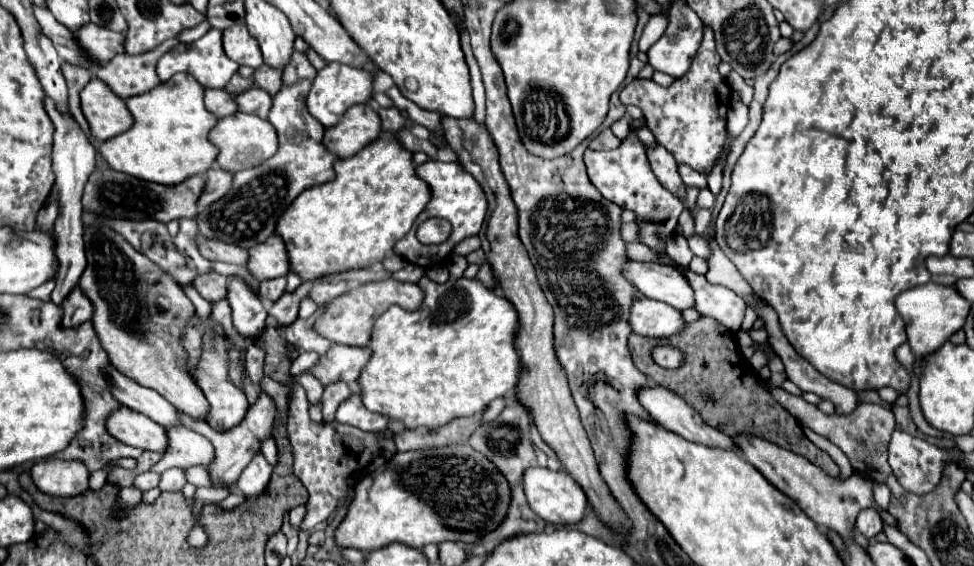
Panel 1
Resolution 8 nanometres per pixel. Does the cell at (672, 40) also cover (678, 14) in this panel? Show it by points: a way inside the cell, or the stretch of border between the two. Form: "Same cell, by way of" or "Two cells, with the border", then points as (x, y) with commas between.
Same cell, by way of (673, 27)

